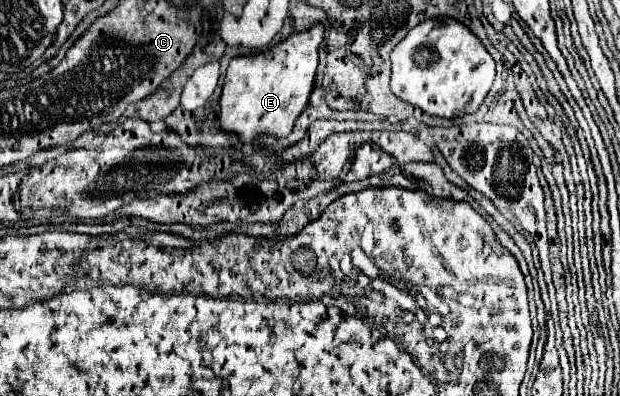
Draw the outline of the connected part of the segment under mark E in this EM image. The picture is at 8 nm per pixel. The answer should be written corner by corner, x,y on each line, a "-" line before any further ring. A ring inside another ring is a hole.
315,24
305,32
289,34
283,42
275,44
267,52
233,58
229,62
219,98
221,130
229,134
235,132
245,144
253,142
259,136
289,136
295,120
309,104
323,34
325,28
321,24

